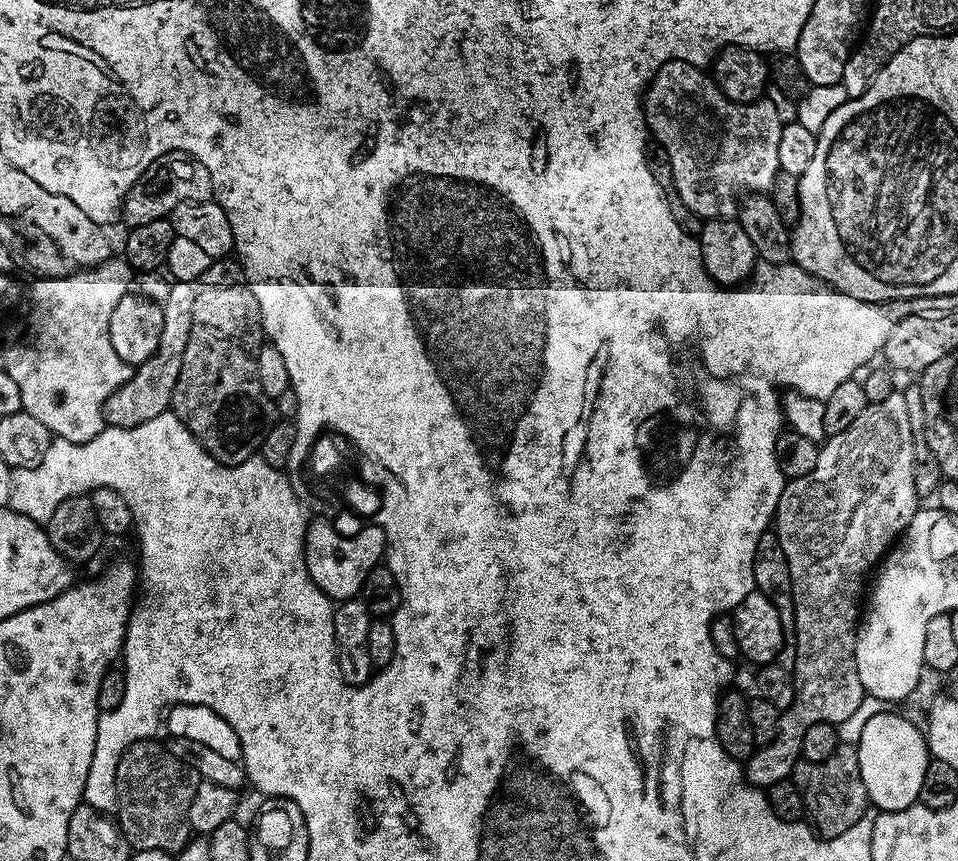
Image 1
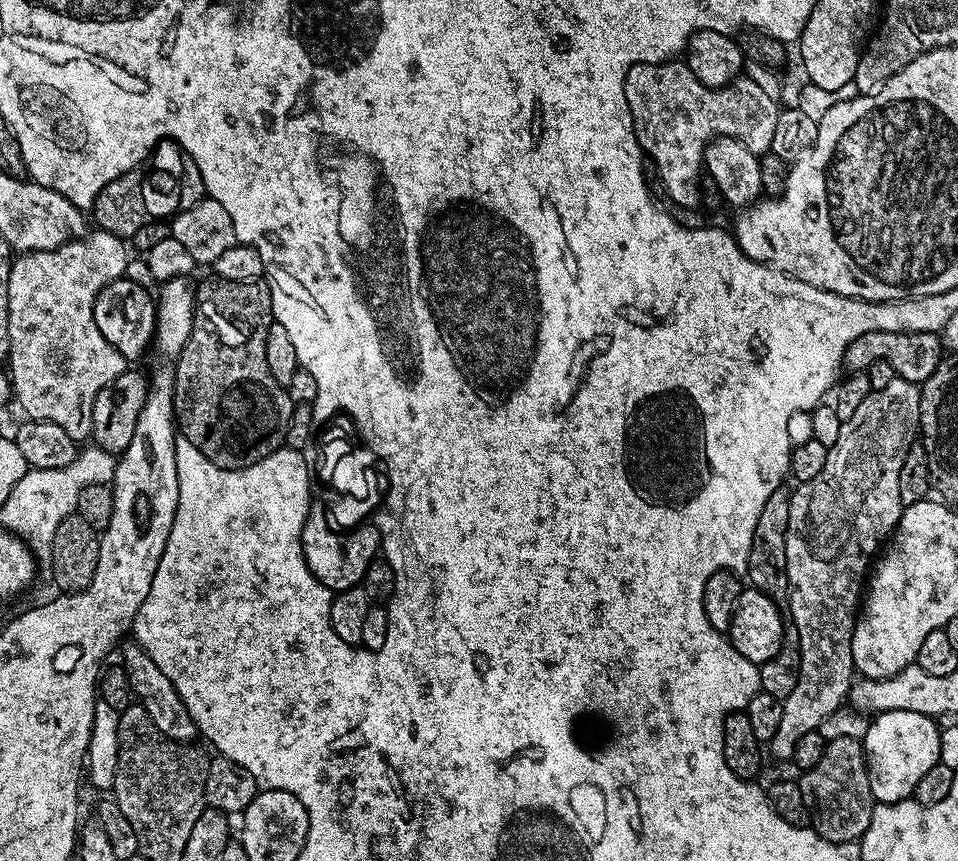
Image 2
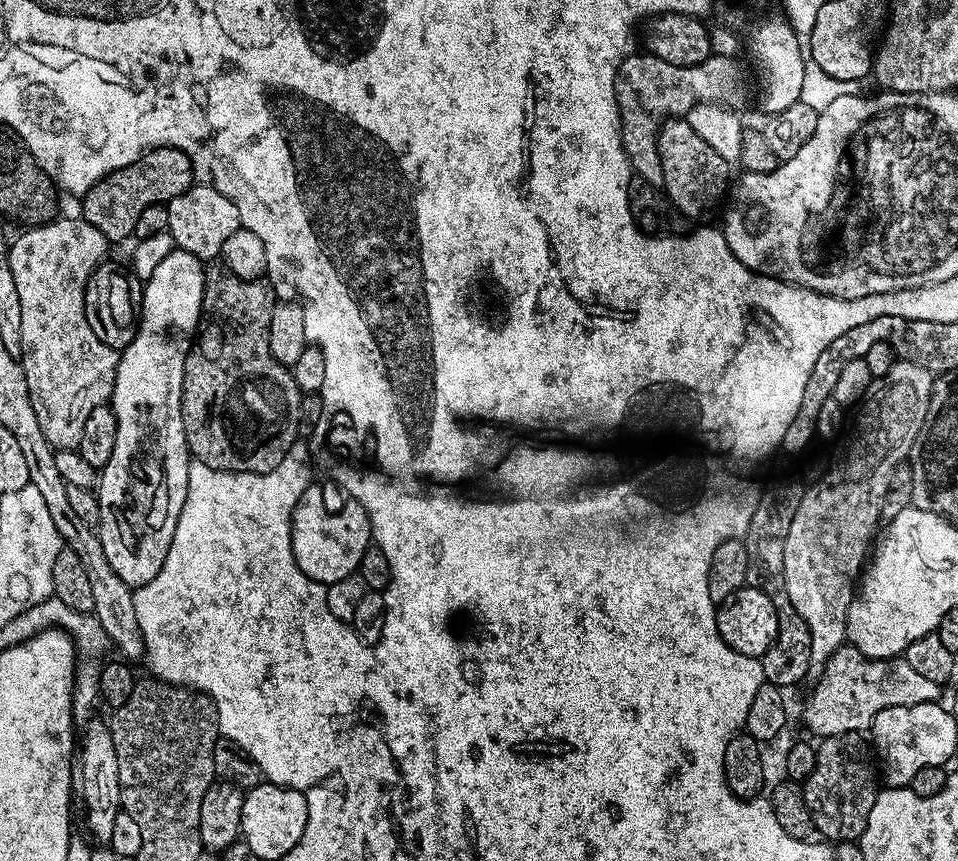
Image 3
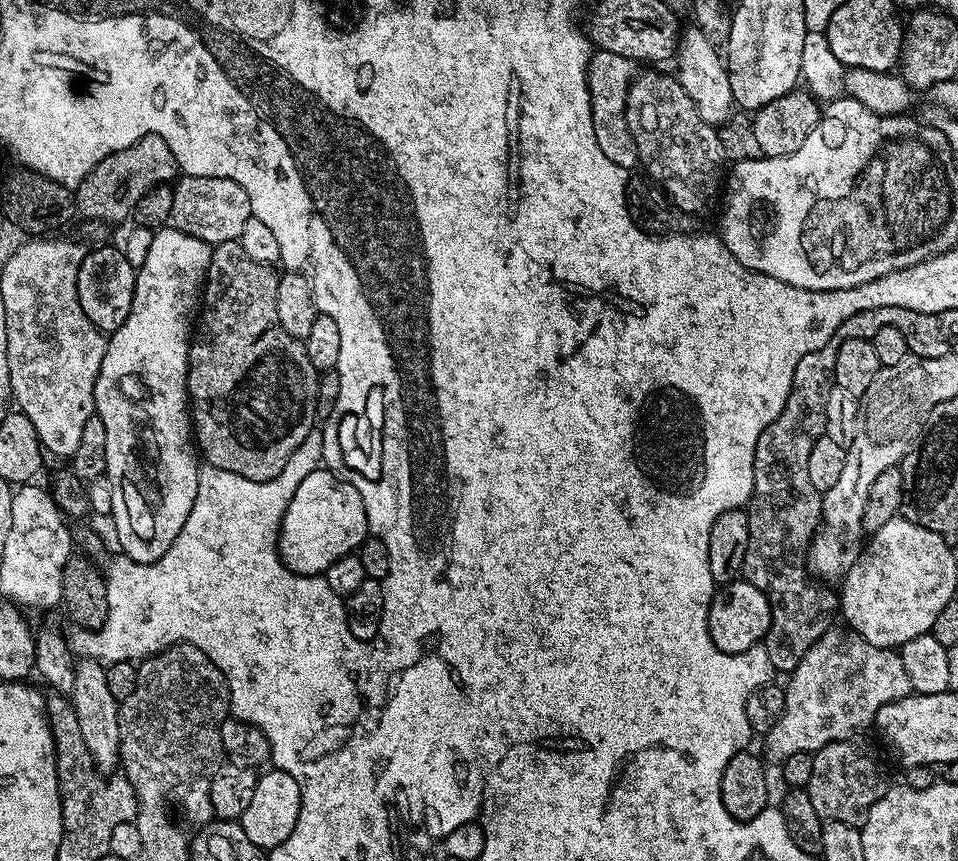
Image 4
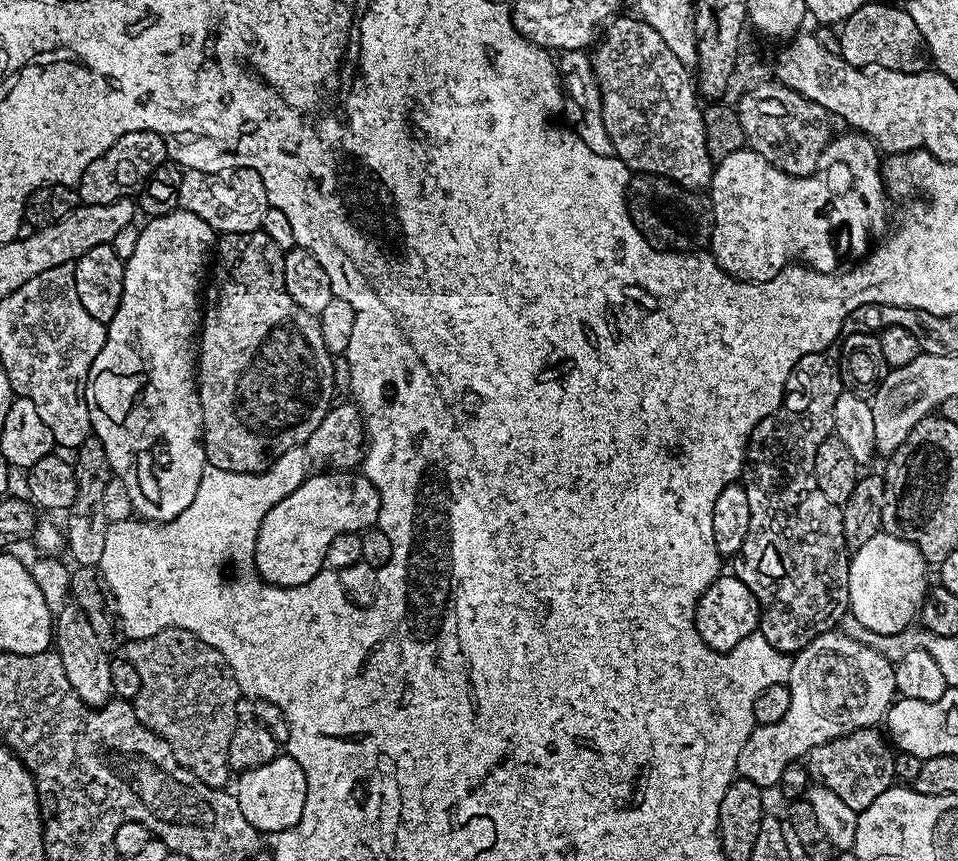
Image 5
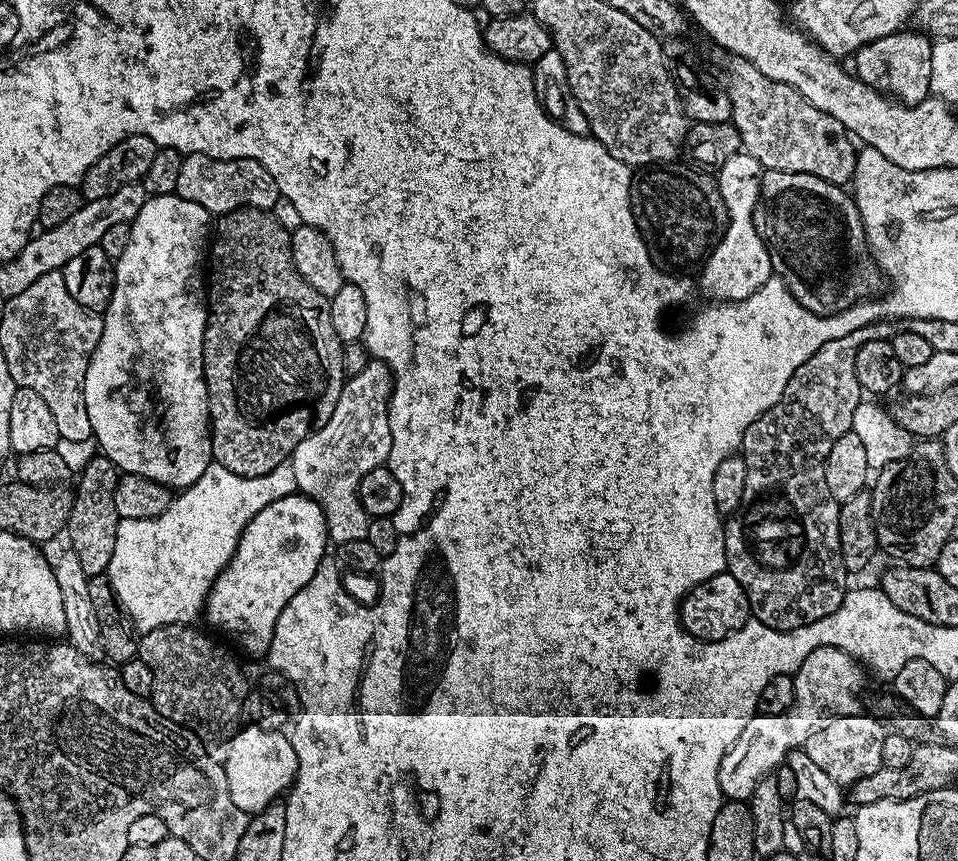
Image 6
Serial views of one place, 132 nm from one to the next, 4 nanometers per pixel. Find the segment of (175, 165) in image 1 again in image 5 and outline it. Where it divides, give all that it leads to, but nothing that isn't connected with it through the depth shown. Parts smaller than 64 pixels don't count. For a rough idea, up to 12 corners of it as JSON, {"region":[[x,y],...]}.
{"region":[[127,132],[75,185],[80,204],[139,193],[169,159],[163,136]]}

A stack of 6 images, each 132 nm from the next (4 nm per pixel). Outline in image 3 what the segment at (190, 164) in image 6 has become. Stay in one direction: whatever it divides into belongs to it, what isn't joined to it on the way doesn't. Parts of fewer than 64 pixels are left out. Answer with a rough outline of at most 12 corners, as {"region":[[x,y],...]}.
{"region":[[211,184],[168,201],[176,247],[212,262],[242,225]]}

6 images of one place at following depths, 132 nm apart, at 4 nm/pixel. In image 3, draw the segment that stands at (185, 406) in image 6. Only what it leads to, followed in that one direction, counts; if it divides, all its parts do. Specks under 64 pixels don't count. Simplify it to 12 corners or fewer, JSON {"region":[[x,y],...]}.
{"region":[[175,247],[120,352],[98,476],[106,562],[133,590],[186,502],[182,378],[205,261]]}

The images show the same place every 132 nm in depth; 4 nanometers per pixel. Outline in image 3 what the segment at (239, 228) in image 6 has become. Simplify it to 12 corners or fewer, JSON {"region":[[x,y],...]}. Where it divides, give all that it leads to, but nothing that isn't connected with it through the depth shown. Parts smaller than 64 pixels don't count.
{"region":[[220,262],[182,378],[188,451],[274,470],[302,393],[270,354],[274,288]]}

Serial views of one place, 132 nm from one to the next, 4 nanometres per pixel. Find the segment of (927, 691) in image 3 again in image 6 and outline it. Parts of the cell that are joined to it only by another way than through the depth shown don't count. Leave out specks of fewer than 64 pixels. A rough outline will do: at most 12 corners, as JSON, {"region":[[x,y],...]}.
{"region":[[834,646],[794,674],[795,702],[752,716],[718,766],[724,800],[803,749],[831,716],[861,711],[865,669]]}

